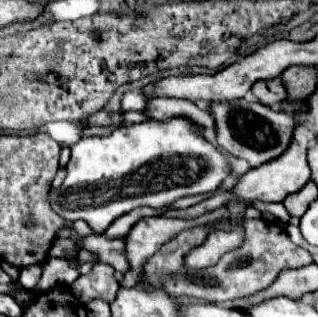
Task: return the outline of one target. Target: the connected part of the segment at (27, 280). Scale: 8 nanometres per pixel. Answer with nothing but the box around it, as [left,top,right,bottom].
[19,266,41,290]

